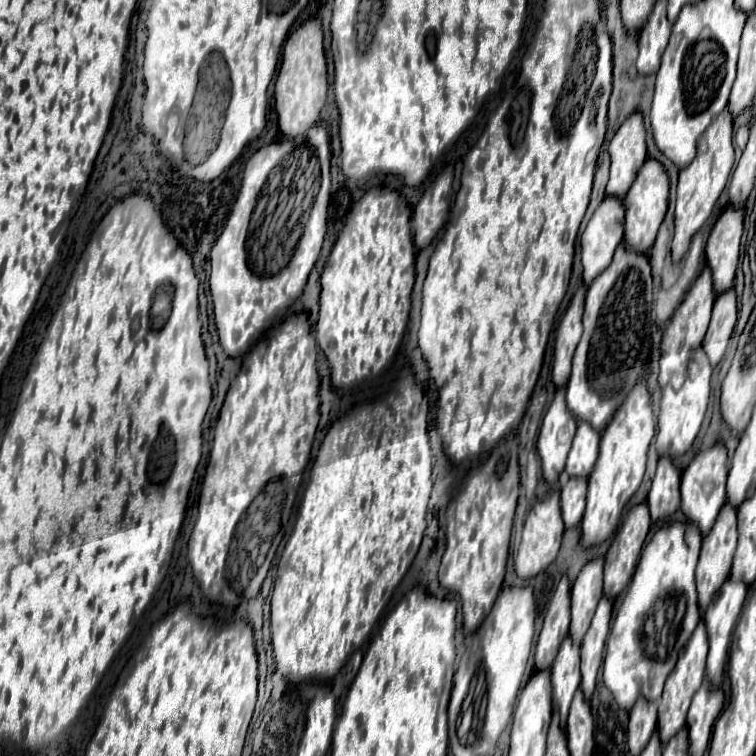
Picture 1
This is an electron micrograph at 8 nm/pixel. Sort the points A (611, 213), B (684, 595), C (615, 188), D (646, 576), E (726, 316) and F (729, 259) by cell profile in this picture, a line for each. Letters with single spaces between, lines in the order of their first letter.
A
B D
C
E
F

